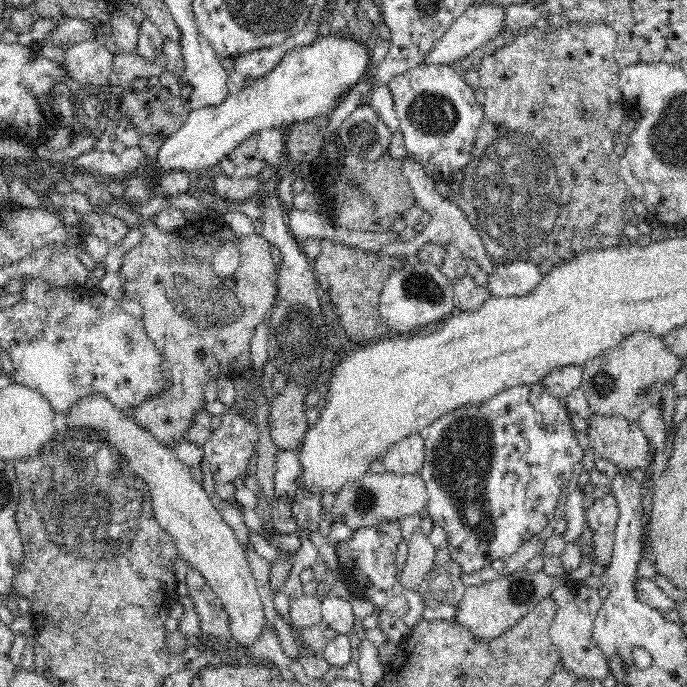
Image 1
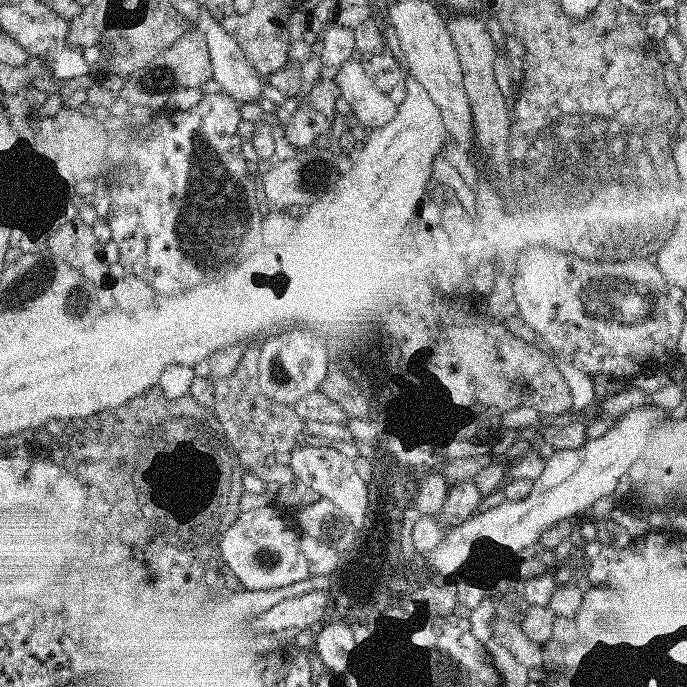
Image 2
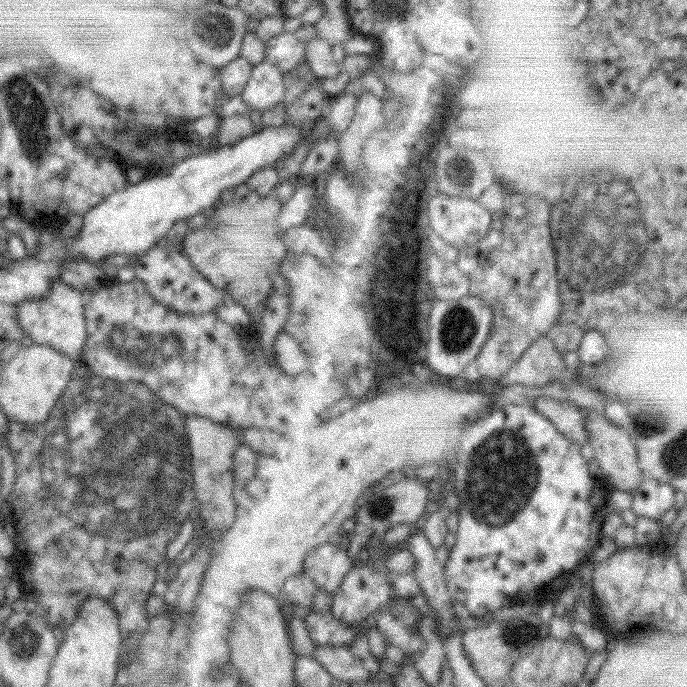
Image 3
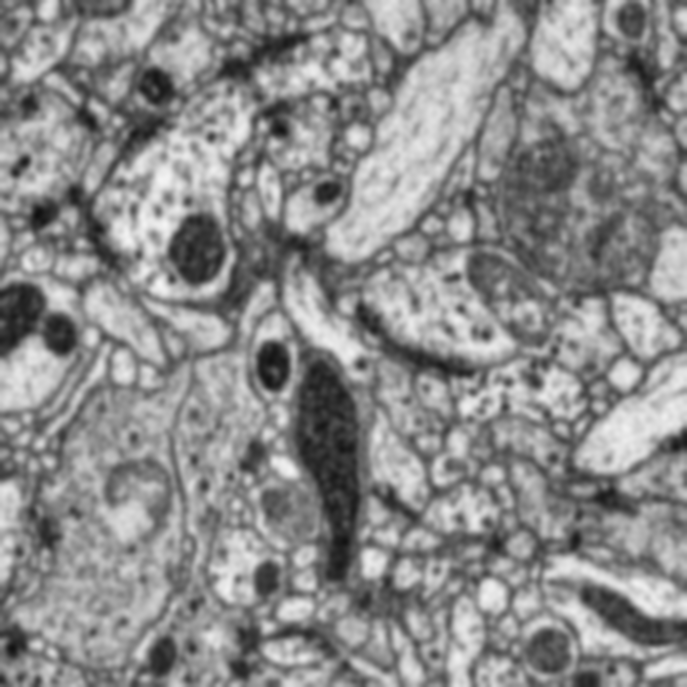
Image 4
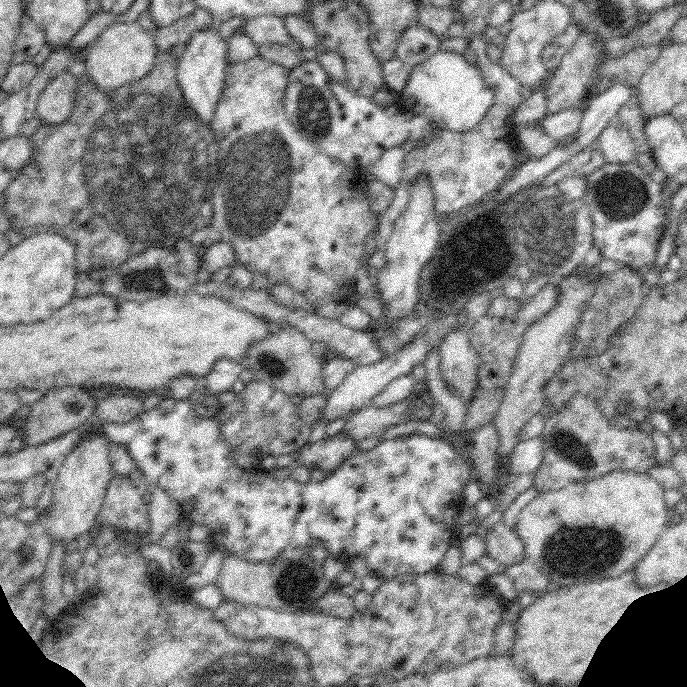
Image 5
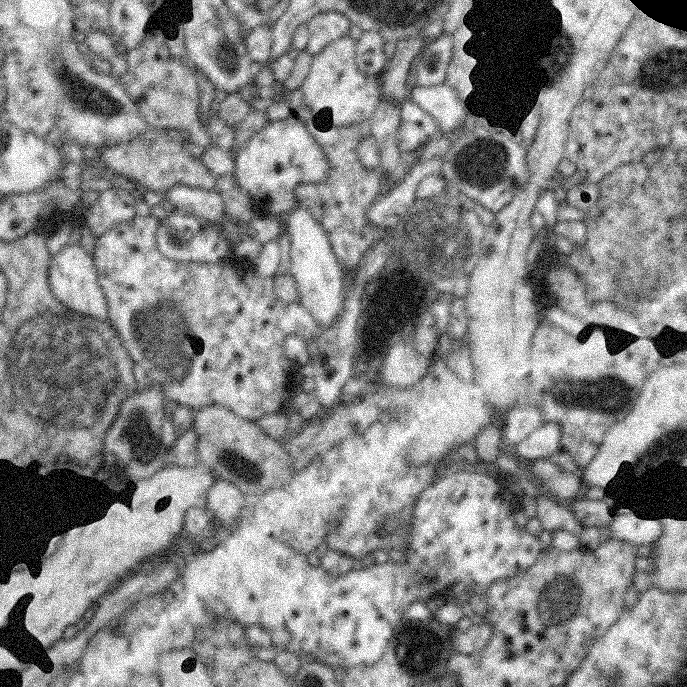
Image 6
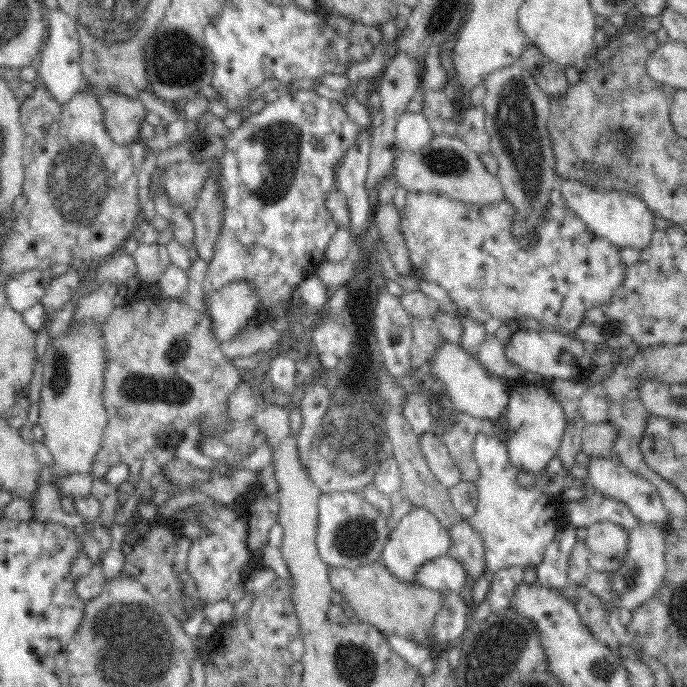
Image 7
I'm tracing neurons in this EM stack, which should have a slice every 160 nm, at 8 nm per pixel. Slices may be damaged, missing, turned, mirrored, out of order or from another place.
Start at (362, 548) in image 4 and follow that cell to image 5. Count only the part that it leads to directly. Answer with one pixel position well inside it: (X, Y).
(557, 126)

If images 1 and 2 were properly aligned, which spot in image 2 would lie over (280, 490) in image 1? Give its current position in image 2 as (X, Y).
(399, 188)

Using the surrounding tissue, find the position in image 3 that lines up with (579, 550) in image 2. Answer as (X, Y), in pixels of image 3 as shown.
(220, 108)

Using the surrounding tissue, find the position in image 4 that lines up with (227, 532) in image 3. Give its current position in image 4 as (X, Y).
(458, 160)

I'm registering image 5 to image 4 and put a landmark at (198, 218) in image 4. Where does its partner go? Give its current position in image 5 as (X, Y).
(379, 472)

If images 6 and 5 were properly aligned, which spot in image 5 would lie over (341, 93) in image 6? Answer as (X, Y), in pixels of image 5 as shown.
(526, 60)

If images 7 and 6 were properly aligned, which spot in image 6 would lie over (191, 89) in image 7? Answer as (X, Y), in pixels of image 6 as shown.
(415, 617)

